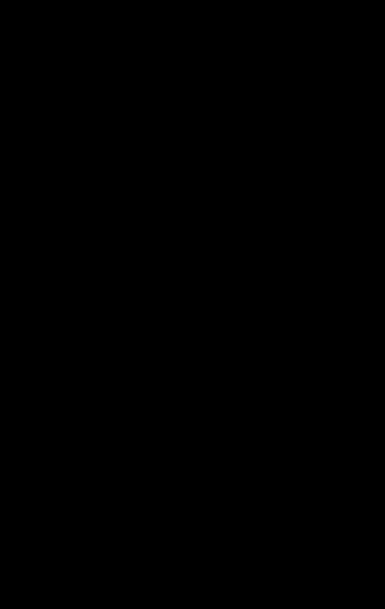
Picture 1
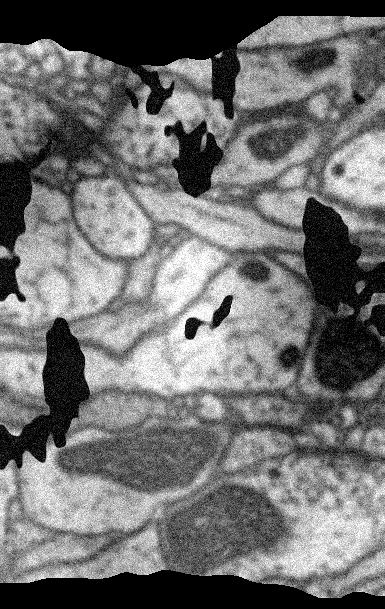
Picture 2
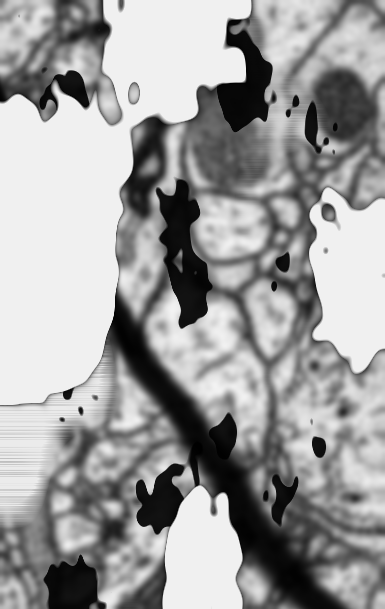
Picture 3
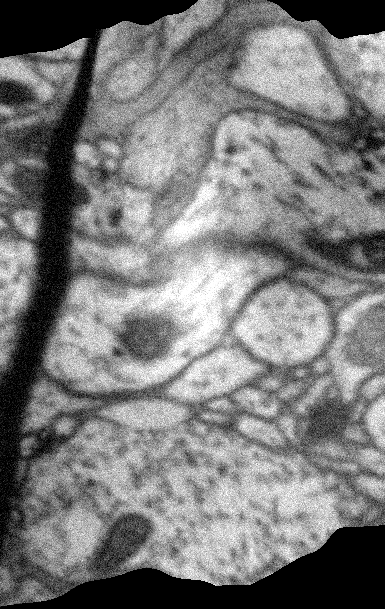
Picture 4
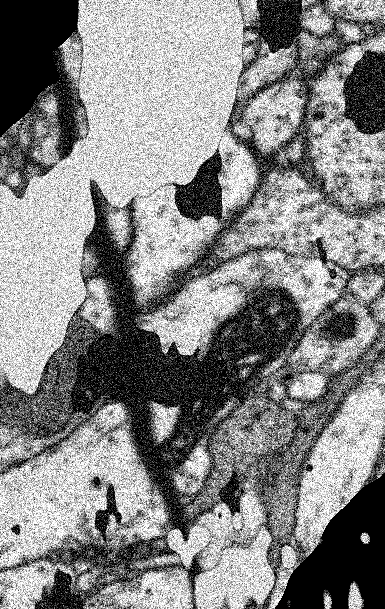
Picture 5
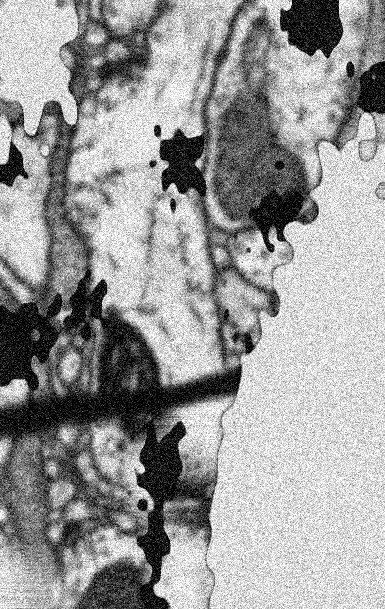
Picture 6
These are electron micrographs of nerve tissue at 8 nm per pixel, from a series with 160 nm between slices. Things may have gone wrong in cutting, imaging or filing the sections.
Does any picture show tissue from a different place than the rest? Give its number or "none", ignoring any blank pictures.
none

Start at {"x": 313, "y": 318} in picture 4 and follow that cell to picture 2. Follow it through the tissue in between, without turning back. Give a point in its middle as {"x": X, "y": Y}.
{"x": 115, "y": 223}

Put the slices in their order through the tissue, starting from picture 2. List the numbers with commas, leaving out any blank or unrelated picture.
2, 6, 5, 3, 4

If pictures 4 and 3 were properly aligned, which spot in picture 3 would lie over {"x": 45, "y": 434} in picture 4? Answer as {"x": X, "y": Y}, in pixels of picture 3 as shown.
{"x": 270, "y": 468}

